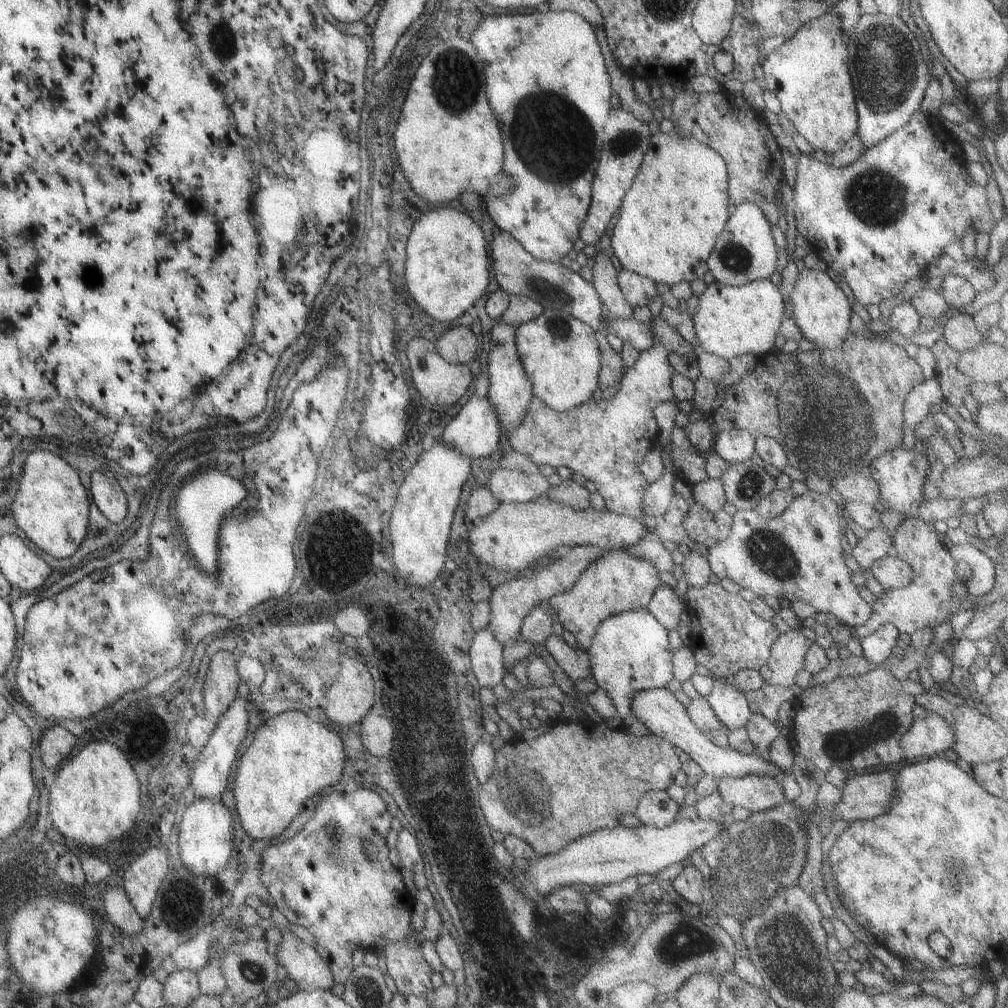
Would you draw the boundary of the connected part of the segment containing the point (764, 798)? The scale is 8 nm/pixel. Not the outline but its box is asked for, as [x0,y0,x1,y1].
[715,776,783,812]

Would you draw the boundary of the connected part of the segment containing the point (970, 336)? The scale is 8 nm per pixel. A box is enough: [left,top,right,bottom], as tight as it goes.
[942,311,982,352]

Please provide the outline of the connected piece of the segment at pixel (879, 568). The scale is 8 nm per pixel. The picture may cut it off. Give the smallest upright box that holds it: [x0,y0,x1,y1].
[869,553,913,592]

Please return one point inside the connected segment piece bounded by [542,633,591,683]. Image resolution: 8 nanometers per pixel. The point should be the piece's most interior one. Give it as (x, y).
(574, 662)

